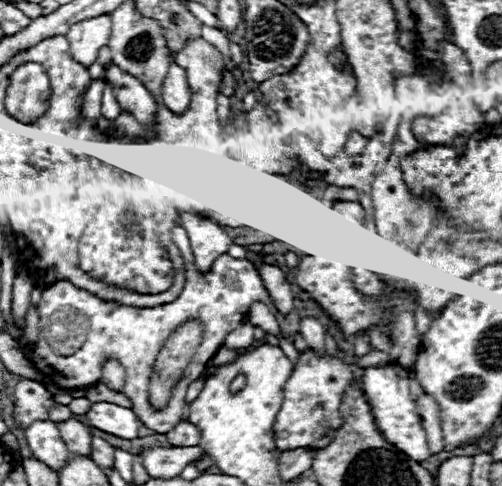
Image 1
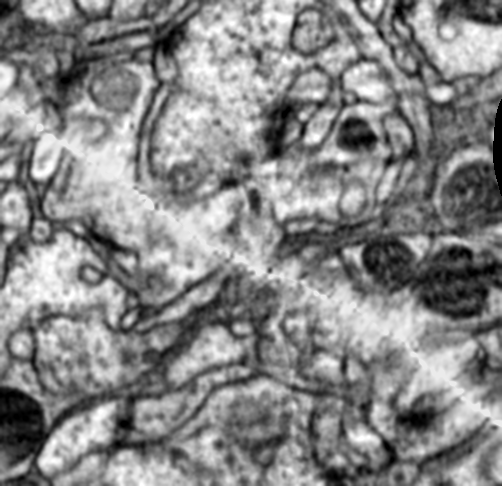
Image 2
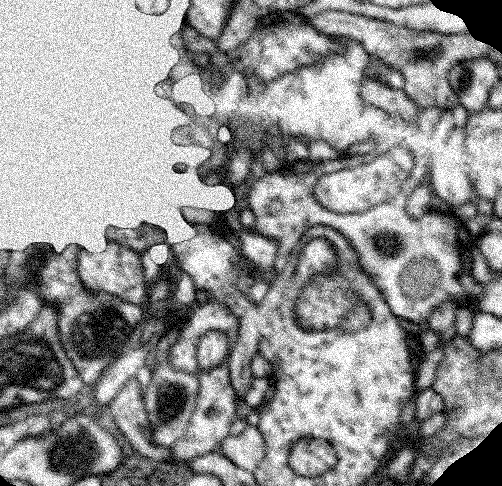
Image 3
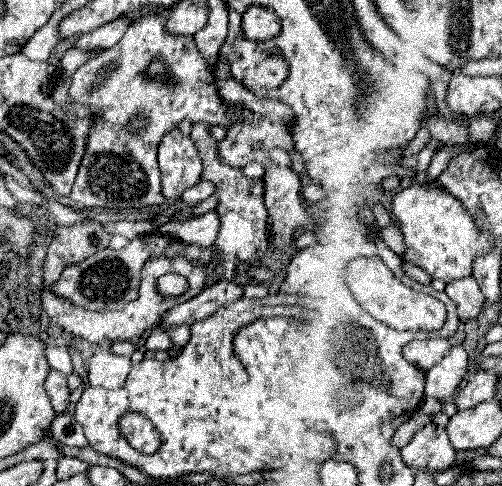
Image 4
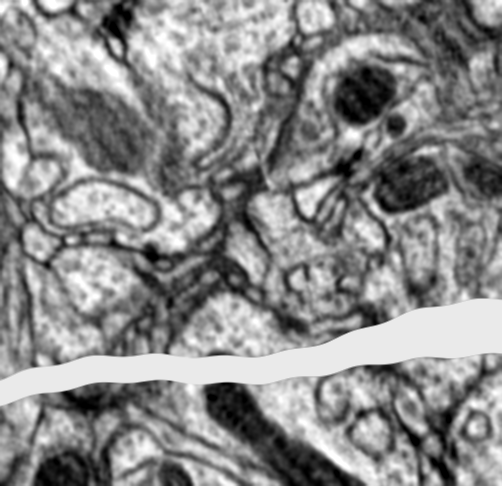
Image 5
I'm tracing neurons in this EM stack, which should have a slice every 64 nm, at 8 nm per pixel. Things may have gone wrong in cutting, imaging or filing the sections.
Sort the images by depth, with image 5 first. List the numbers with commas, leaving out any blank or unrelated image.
5, 4, 3, 1, 2

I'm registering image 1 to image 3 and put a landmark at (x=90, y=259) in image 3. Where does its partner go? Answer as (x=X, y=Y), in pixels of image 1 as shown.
(x=327, y=88)

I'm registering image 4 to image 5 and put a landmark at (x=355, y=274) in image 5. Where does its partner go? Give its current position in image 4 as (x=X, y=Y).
(x=204, y=134)

